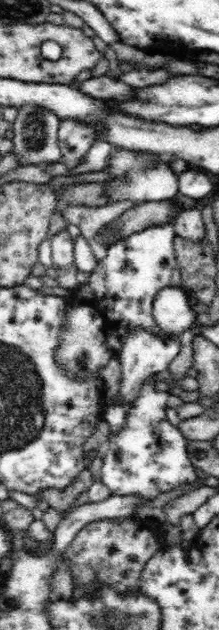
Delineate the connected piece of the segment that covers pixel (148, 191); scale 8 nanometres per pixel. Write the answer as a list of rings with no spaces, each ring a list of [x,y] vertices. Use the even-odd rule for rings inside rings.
[[[113,147],[110,160],[107,161],[110,178],[106,180],[106,196],[110,203],[130,199],[141,204],[147,201],[172,200],[178,193],[177,175],[171,170],[168,162],[160,161],[161,157],[149,152],[128,152],[127,149]]]

